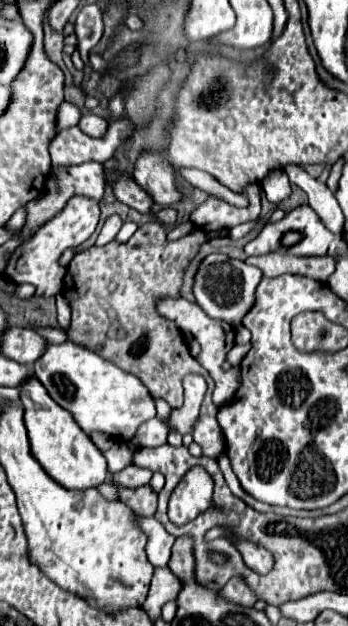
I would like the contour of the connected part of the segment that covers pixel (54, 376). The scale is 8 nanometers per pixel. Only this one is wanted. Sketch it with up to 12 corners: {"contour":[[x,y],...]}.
{"contour":[[73,342],[33,364],[85,434],[131,440],[155,418],[145,384]]}

